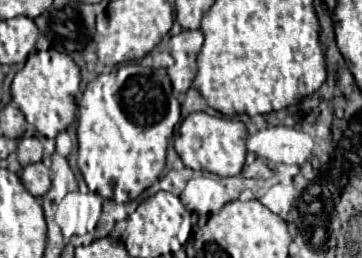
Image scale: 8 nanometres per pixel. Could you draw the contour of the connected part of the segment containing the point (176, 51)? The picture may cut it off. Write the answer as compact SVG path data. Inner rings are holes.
M183 30L181 34L171 36L169 54L173 56L174 64L167 68L167 74L171 80L173 92L189 90L197 72L195 58L201 46L203 46L201 30Z

